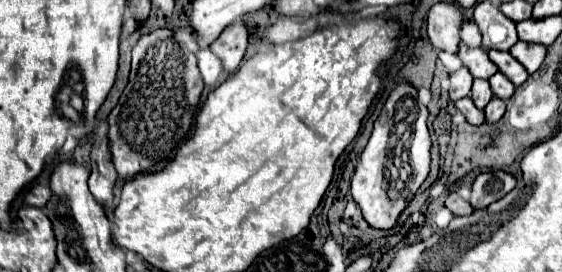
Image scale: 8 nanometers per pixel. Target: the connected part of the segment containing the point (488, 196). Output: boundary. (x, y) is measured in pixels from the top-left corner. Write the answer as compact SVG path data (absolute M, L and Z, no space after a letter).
M492 170L492 172L482 172L476 176L472 184L472 194L470 194L470 204L474 210L486 208L492 202L504 198L510 190L514 190L516 180L504 170Z

